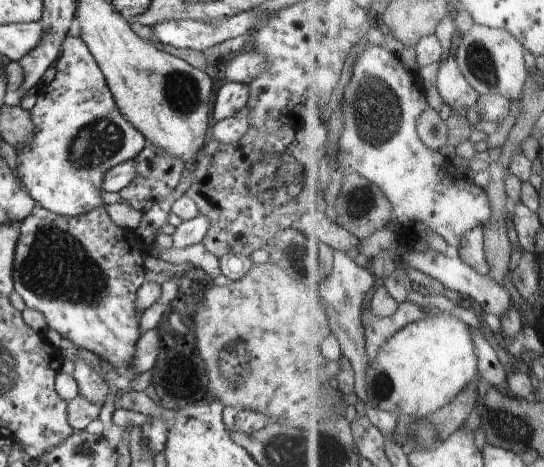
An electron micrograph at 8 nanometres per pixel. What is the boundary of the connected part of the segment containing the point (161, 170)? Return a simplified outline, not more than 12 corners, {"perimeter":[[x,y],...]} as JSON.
{"perimeter":[[153,144],[119,195],[142,213],[174,191],[185,164]]}

